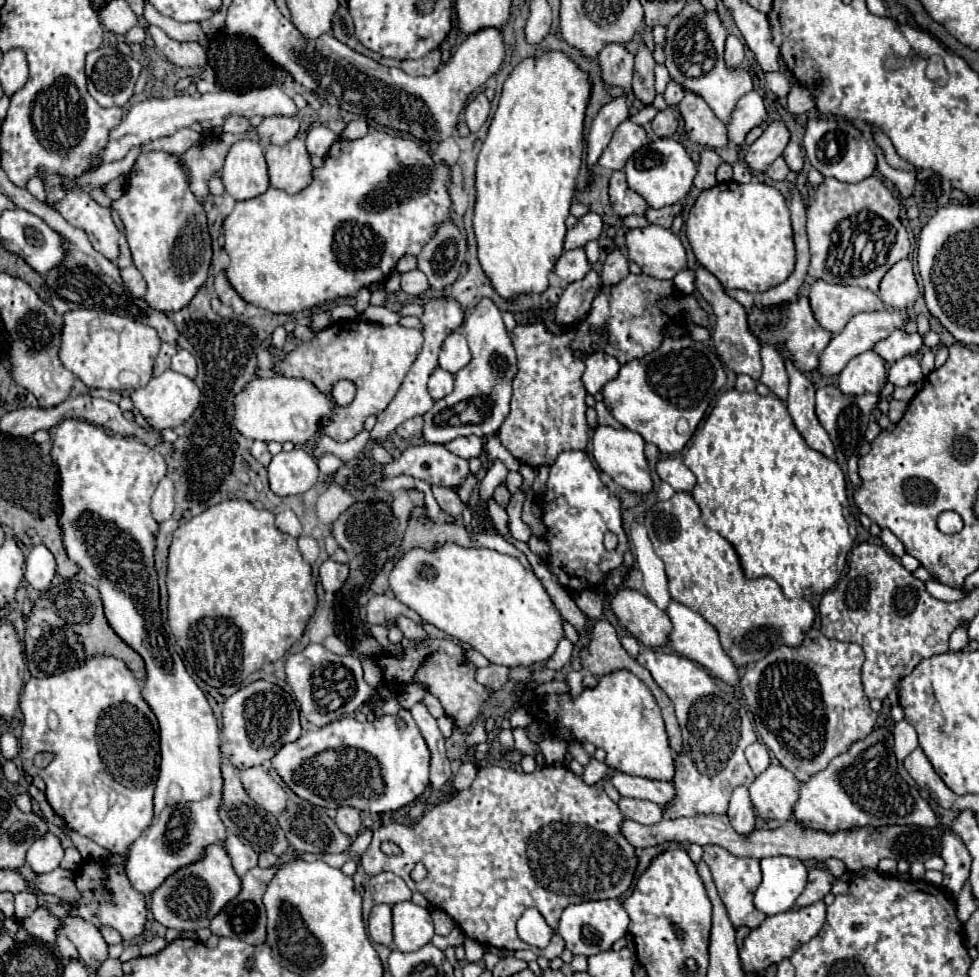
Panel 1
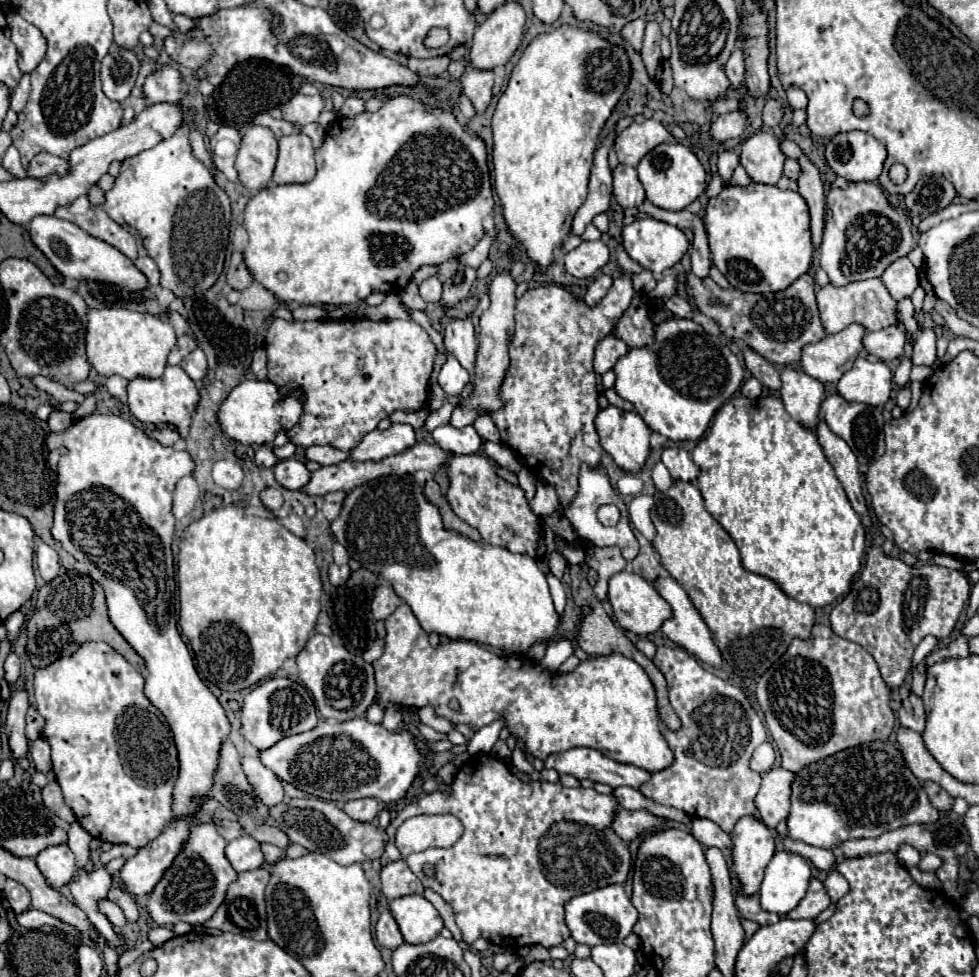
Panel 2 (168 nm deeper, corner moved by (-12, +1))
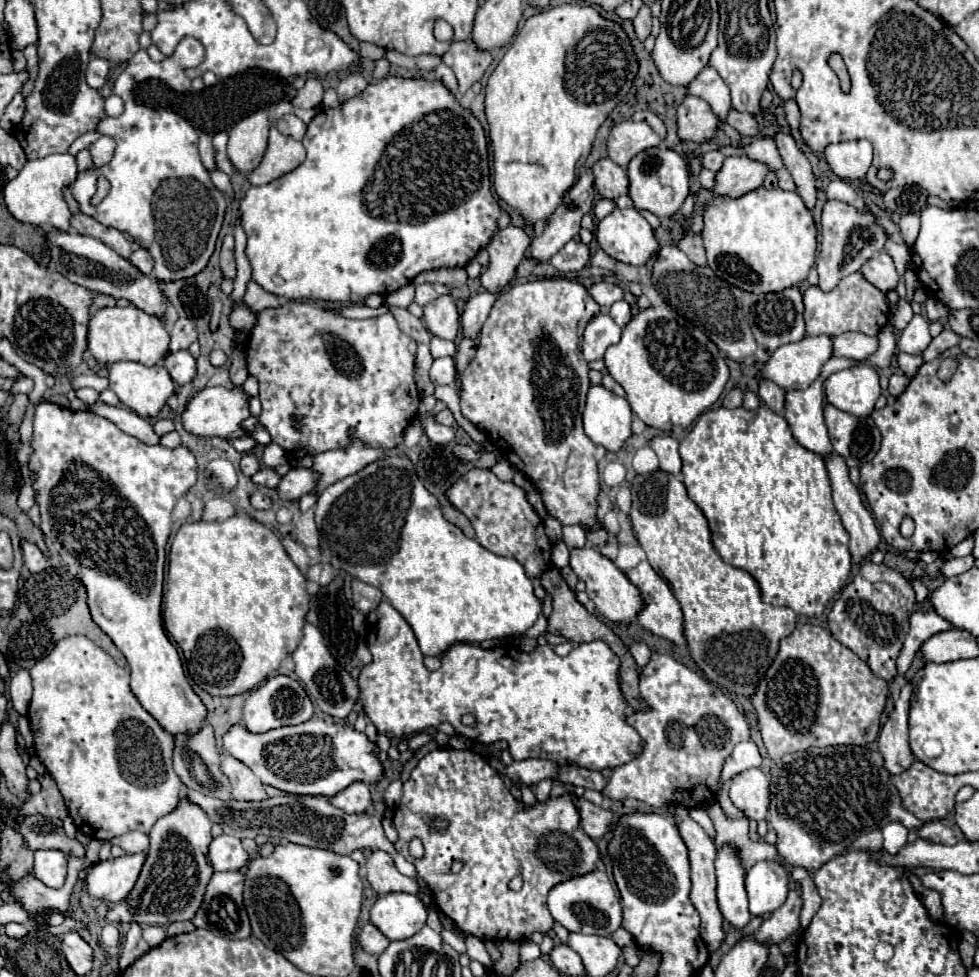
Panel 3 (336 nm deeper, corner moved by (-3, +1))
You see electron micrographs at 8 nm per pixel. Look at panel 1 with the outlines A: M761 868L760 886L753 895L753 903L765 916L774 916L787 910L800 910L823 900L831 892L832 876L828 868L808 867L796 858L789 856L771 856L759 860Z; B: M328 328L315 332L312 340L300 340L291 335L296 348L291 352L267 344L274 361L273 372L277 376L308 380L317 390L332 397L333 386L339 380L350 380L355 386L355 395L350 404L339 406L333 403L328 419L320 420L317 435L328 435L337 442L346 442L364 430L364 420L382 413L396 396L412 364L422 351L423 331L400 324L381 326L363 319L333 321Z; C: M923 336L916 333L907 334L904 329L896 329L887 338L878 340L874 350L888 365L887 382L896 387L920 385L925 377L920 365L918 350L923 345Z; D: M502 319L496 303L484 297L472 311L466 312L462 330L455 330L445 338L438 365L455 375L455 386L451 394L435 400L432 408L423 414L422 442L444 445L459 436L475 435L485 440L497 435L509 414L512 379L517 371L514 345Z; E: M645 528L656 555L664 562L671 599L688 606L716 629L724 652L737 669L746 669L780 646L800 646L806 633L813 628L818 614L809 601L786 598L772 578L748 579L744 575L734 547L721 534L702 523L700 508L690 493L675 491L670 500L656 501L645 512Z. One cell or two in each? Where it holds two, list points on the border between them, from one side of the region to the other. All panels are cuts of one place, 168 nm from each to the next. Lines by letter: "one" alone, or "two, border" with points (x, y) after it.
A: two, border (808, 867), (806, 883), (803, 890), (795, 898), (791, 909)
B: one
C: two, border (916, 354), (905, 353), (888, 366)
D: two, border (462, 330), (471, 357), (455, 375)
E: one

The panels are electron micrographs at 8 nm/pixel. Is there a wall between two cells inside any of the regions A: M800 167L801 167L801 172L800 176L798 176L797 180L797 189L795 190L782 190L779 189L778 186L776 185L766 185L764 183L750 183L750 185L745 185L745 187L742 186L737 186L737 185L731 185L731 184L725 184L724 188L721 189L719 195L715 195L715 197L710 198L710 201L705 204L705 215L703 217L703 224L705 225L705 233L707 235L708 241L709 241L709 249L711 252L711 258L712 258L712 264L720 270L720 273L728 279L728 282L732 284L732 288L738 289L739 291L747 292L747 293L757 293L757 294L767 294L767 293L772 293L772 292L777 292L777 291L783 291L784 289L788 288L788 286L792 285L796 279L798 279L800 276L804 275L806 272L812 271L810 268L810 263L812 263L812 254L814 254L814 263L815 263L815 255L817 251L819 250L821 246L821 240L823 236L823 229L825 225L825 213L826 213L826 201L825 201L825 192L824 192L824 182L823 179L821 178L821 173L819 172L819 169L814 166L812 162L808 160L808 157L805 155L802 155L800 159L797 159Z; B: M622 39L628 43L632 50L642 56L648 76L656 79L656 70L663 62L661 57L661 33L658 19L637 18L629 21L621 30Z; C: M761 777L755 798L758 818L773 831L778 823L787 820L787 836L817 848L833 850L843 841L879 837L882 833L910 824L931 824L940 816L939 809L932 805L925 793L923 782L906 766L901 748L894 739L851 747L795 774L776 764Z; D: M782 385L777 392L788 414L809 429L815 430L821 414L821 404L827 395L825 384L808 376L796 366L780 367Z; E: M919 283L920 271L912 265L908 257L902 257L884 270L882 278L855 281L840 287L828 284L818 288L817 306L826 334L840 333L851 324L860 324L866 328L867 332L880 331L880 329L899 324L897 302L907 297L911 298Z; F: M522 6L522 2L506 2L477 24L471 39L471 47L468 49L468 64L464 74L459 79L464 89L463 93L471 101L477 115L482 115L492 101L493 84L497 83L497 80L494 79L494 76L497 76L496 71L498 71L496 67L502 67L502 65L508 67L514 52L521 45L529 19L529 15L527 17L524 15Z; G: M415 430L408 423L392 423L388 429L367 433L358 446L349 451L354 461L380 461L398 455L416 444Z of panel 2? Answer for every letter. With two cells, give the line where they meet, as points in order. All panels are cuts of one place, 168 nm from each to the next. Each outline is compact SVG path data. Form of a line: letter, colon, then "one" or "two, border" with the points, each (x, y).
A: two, border (796, 191), (805, 202), (808, 210), (810, 239), (816, 252)
B: two, border (647, 20), (644, 25), (639, 53)
C: two, border (795, 774), (790, 788), (790, 808), (787, 819)
D: one
E: two, border (881, 278), (887, 292), (897, 301)
F: two, border (468, 62), (474, 68), (491, 69), (495, 72)
G: one

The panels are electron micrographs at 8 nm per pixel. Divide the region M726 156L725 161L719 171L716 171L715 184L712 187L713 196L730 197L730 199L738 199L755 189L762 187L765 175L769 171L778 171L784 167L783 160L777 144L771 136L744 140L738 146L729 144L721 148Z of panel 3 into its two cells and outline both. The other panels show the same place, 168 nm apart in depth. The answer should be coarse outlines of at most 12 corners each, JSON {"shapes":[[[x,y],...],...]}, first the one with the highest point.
{"shapes":[[[771,136],[721,148],[725,156],[747,156],[770,171],[784,167]],[[726,156],[713,196],[738,199],[762,187],[769,168]]]}

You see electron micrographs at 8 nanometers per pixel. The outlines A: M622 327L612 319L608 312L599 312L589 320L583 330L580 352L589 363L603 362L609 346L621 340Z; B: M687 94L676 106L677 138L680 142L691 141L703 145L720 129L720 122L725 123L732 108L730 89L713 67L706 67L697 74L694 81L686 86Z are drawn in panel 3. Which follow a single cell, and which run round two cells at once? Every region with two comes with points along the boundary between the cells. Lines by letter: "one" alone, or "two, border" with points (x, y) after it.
A: one
B: two, border (687, 94), (690, 93), (702, 98), (720, 121)

